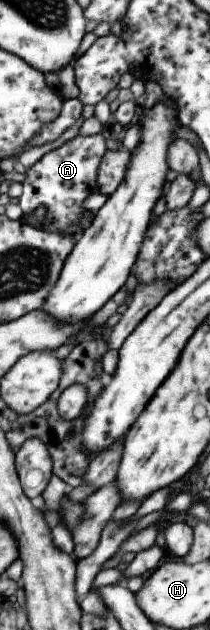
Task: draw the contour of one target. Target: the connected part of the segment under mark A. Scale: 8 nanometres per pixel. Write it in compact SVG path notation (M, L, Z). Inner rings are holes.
M98 133L89 137L78 135L76 138L64 143L59 149L46 153L40 161L29 169L23 182L24 191L22 196L18 198L18 204L23 212L22 221L26 221L26 215L32 215L36 209L43 207L46 210L43 221L44 227L39 228L44 228L51 232L70 233L70 235L78 237L85 229L82 223L83 216L87 213L87 210L82 208L82 203L90 195L99 192L97 176L99 166L103 161L104 155L107 153L106 137L107 134L105 133Z

